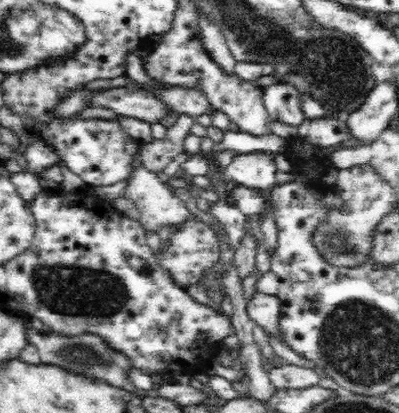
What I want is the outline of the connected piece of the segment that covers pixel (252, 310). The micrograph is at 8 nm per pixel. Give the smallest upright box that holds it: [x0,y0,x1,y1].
[245,292,280,340]

